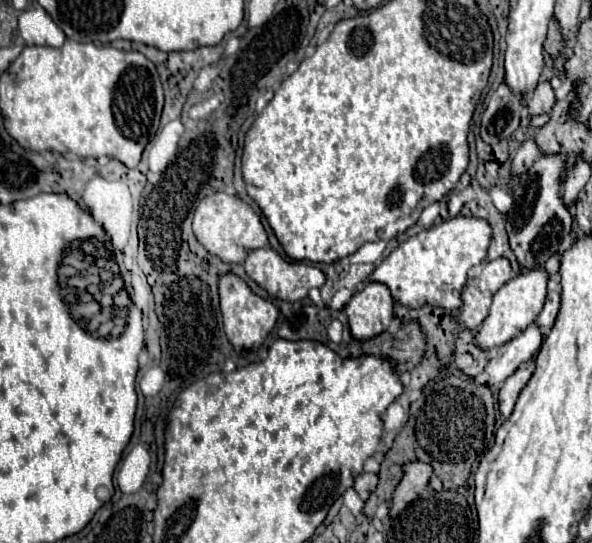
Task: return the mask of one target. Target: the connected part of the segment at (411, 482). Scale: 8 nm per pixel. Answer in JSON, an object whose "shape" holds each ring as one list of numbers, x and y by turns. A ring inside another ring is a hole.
{"shape":[[424,462,406,464,404,478,394,492,394,500,392,500,394,504,390,508,390,516,400,514,412,500,416,500,422,494,422,490,428,486,432,474,434,474,434,470,430,464,424,464]]}

